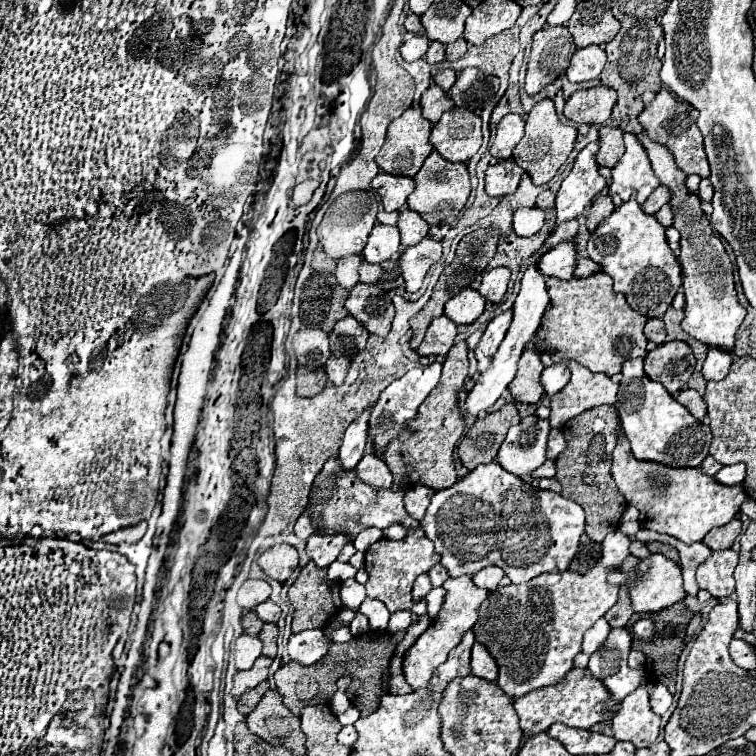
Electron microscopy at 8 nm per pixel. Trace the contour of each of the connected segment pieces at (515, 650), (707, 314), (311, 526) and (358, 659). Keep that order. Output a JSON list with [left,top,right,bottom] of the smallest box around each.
[[472,530,630,700],[642,138,746,350],[294,458,420,540],[274,630,404,716]]

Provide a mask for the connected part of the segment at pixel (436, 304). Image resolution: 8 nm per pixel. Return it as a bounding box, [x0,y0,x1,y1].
[410,226,500,350]

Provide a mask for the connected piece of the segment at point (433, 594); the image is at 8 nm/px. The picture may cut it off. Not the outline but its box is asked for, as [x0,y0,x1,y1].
[426,589,446,620]

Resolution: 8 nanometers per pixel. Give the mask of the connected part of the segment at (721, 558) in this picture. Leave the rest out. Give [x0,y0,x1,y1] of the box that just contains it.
[696,548,738,598]

